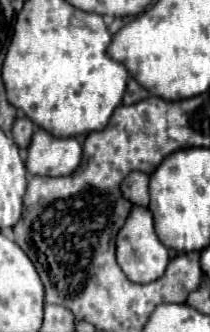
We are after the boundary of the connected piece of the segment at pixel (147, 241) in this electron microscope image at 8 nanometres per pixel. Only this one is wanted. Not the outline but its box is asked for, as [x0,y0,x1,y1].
[117,206,169,284]

